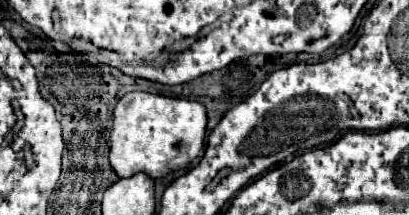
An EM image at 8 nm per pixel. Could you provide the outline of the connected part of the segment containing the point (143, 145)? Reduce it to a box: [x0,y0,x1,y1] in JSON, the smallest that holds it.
[109,91,207,179]

